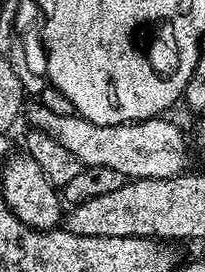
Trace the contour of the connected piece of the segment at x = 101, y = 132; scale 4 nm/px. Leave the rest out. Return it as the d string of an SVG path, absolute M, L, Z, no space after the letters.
M39 103L29 104L26 109L26 121L32 124L33 130L50 135L66 147L74 159L78 159L81 166L110 167L118 171L126 179L166 179L176 177L179 173L185 172L188 161L188 145L184 142L184 133L172 121L164 121L163 116L151 117L145 121L138 121L130 125L99 125L88 121L79 115L54 115L54 111L48 110L45 105Z

